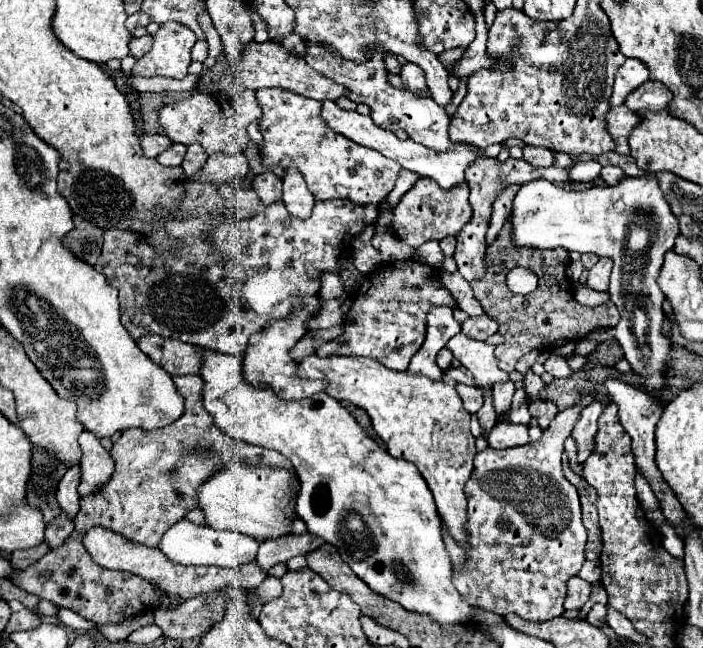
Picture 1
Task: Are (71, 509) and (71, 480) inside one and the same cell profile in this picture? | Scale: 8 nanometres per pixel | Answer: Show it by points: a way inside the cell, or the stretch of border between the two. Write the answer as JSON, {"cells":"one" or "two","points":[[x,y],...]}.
{"cells":"one","points":[[64,493]]}

